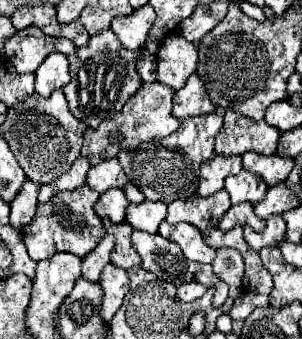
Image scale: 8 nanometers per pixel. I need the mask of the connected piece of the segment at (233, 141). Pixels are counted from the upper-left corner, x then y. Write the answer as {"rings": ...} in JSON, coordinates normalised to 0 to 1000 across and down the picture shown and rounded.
{"rings":[[[762,319],[742,336],[742,366],[728,395],[715,401],[715,454],[762,460],[762,454],[914,454],[927,383],[887,372],[881,360],[841,360]]]}

